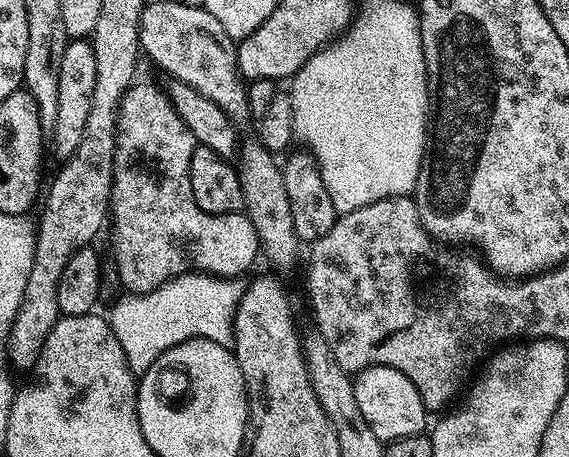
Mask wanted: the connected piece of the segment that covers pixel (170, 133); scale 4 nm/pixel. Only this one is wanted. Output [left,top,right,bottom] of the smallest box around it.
[111,81,261,294]

